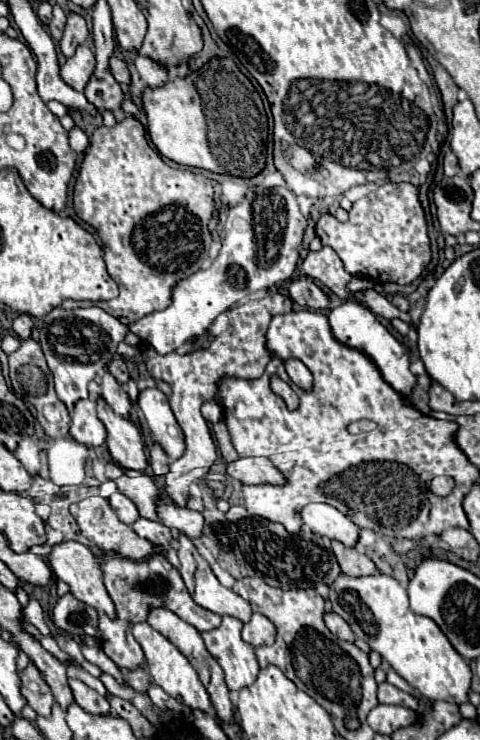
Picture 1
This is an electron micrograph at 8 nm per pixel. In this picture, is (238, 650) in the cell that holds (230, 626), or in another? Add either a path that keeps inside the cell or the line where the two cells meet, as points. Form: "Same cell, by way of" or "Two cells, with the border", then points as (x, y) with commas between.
Same cell, by way of (234, 637)

